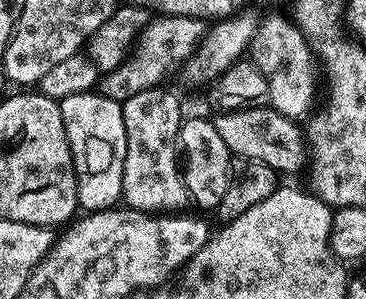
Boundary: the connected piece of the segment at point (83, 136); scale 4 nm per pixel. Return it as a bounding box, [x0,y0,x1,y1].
[60,92,127,211]

